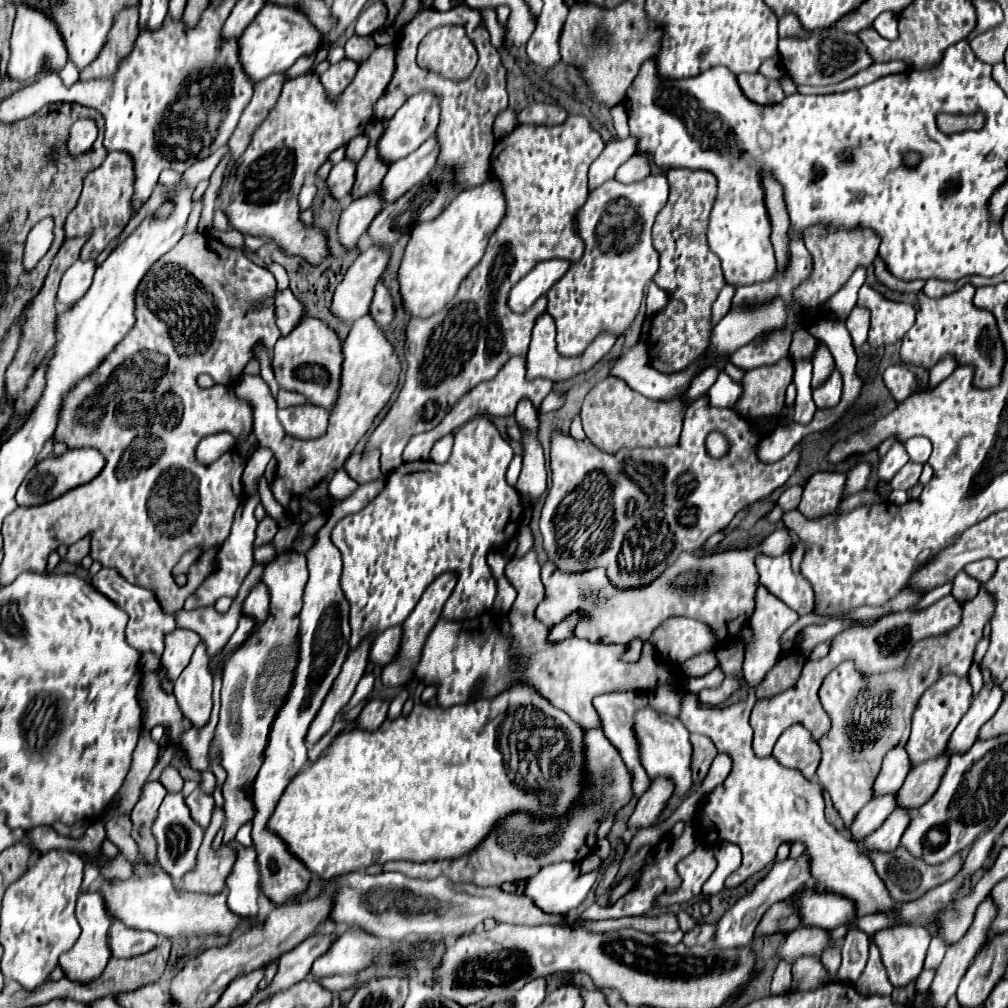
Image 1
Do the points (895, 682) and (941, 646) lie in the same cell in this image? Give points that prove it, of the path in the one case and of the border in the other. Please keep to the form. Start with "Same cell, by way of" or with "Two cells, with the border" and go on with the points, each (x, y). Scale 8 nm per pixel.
Same cell, by way of (902, 677)

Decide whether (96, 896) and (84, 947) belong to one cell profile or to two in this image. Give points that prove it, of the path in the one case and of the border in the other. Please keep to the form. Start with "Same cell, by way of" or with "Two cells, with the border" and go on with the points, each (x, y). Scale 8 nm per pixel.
Same cell, by way of (92, 922)

